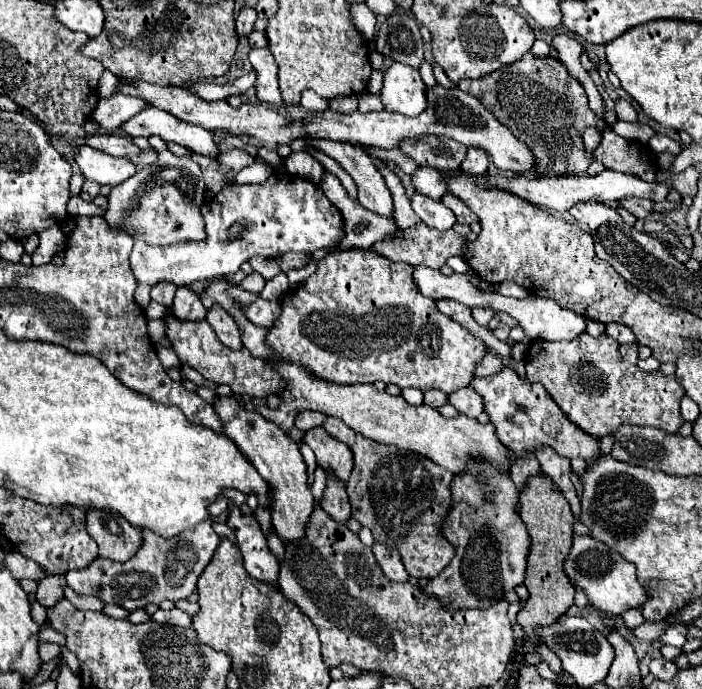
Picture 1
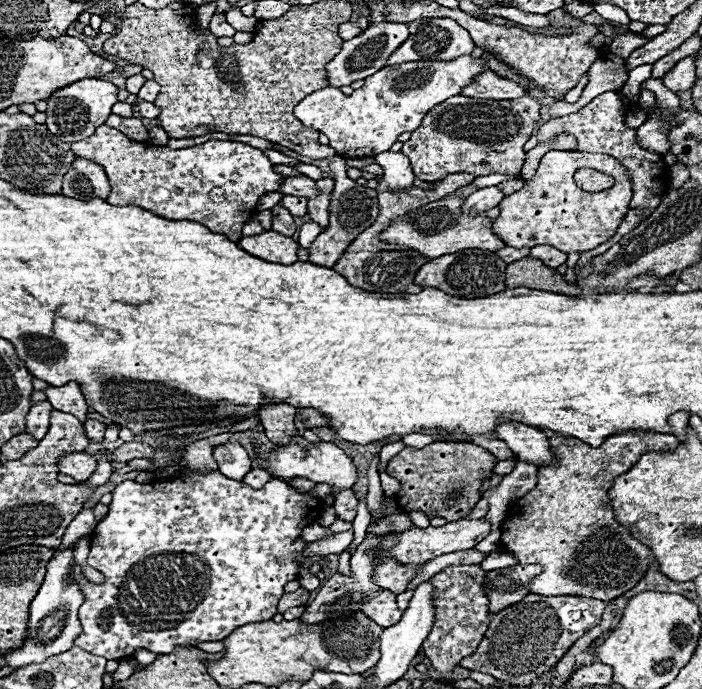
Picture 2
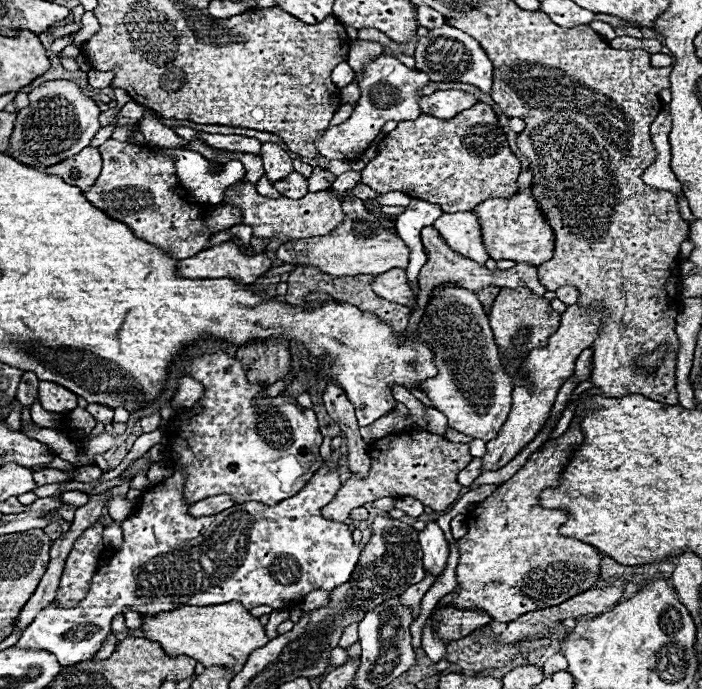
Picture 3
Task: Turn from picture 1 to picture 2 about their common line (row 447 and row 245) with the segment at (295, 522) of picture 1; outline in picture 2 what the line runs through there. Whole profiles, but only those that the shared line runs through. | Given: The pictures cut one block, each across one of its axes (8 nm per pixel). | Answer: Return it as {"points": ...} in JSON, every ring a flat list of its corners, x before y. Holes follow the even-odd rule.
{"points":[[266,230,256,236,242,236,238,240,238,246,246,250,248,254,262,258,266,262,276,262,276,264,294,264,296,262,296,250,298,242,282,236,278,232]]}

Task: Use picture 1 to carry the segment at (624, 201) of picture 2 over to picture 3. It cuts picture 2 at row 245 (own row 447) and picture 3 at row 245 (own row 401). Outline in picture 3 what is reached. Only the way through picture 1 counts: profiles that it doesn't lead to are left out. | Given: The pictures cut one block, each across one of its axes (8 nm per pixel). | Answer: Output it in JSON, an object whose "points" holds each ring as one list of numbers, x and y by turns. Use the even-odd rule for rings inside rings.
{"points":[[530,188,518,192,512,198,490,198,484,204,478,204,474,214,480,222,482,244,486,246,486,252,492,260,526,260,528,264,542,264,552,258,554,234,538,210]]}

